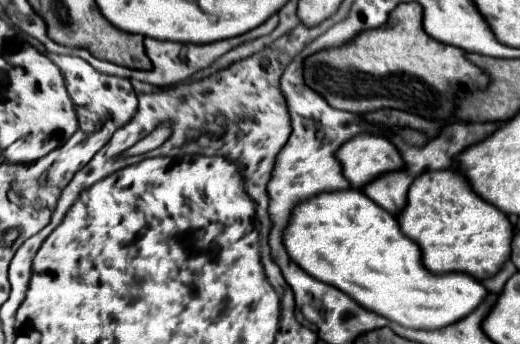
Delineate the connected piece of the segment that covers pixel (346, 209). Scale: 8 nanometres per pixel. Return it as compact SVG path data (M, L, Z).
M355 188L321 192L303 206L297 204L287 220L283 244L289 258L315 280L339 288L363 308L407 328L449 326L473 312L487 294L483 284L471 276L431 274L421 262L419 246L403 236L395 216Z

